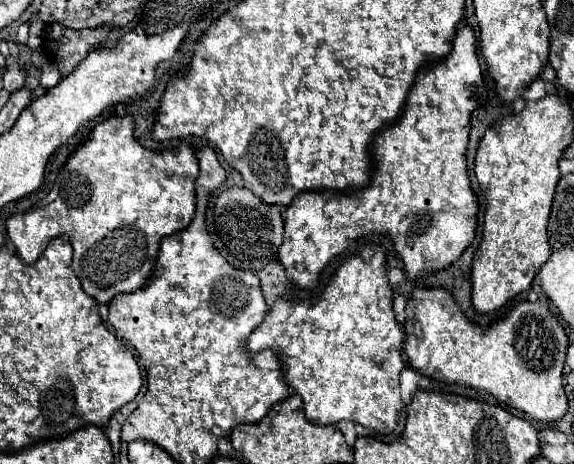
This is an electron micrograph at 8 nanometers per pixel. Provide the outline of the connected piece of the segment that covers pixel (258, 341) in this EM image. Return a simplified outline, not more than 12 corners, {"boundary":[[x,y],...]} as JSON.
{"boundary":[[387,252],[345,258],[319,300],[277,298],[277,350],[307,420],[389,434],[403,326]]}

